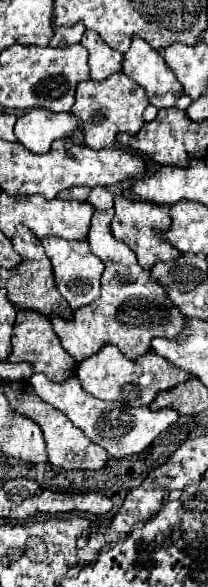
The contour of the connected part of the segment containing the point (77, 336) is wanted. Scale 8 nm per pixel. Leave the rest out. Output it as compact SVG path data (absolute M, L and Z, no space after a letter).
M104 186L92 188L88 202L96 206L96 214L94 214L90 234L88 234L88 244L92 252L98 254L100 260L106 264L100 280L102 292L100 292L100 298L94 300L92 304L78 308L74 314L74 320L50 316L50 322L64 350L76 362L82 362L94 356L104 344L114 344L122 350L122 354L128 360L136 360L152 350L150 342L156 336L178 340L180 332L186 326L186 318L180 312L180 308L168 300L168 294L164 292L162 284L150 276L150 270L144 270L138 264L134 252L126 244L114 240L110 232L110 220L112 220L110 190Z

